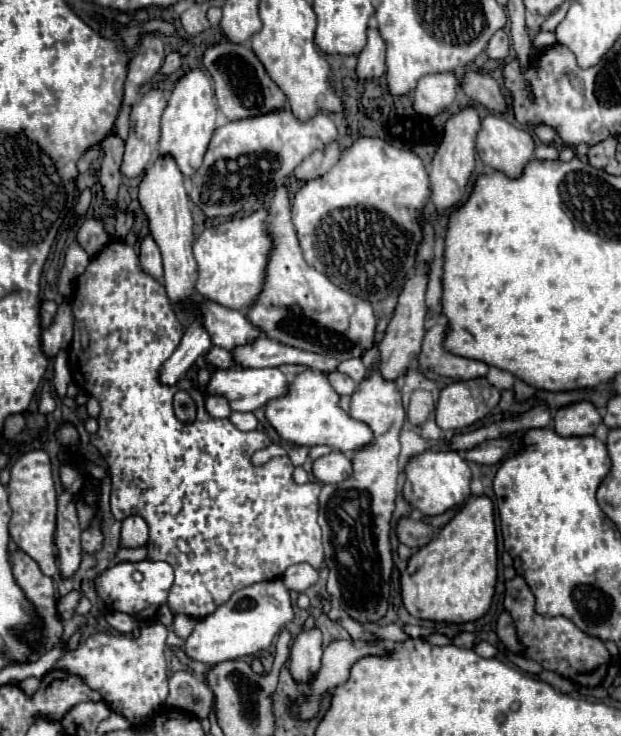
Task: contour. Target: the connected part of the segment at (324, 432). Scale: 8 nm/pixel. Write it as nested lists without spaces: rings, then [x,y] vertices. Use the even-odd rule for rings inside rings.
[[[306,369],[290,383],[288,395],[266,405],[266,419],[284,441],[302,447],[328,445],[334,451],[352,453],[374,441],[372,429],[366,423],[352,419],[348,411],[340,409],[340,395],[332,389],[326,375],[312,369]]]

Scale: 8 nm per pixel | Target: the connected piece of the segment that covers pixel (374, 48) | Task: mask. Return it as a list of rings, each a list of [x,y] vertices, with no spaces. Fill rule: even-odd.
[[[376,29],[368,31],[368,43],[364,51],[358,55],[358,65],[356,73],[360,79],[378,79],[384,75],[386,65],[384,65],[384,53],[386,53],[386,43],[380,37]]]

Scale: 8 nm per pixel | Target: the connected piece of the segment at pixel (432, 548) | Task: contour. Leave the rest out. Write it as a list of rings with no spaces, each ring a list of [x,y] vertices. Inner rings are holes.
[[[484,495],[470,497],[440,535],[412,555],[400,577],[404,607],[416,619],[458,625],[476,621],[490,609],[498,575],[496,565],[498,555],[492,501]]]

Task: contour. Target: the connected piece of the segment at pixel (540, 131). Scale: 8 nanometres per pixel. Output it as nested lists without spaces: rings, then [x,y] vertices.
[[[538,123],[538,125],[534,127],[534,133],[536,133],[536,137],[538,137],[540,141],[544,141],[544,143],[554,143],[556,131],[554,131],[552,127],[548,127],[548,125],[544,125],[544,123]]]

